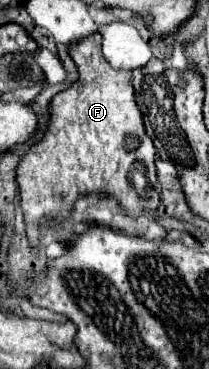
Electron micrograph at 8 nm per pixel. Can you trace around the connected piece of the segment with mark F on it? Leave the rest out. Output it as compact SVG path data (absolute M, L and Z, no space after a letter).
M99 31L91 37L83 37L73 47L69 47L69 55L77 65L79 79L71 83L69 89L57 93L49 103L51 121L43 133L43 139L35 143L23 157L17 167L17 185L25 215L27 237L31 245L39 243L39 219L67 219L71 213L71 205L75 203L79 193L97 193L105 191L115 197L121 207L137 217L143 211L155 211L159 205L159 193L153 189L153 181L157 181L157 169L153 163L155 147L151 137L145 133L141 111L135 103L135 93L131 85L131 71L113 69L103 53L101 53L101 35Z

